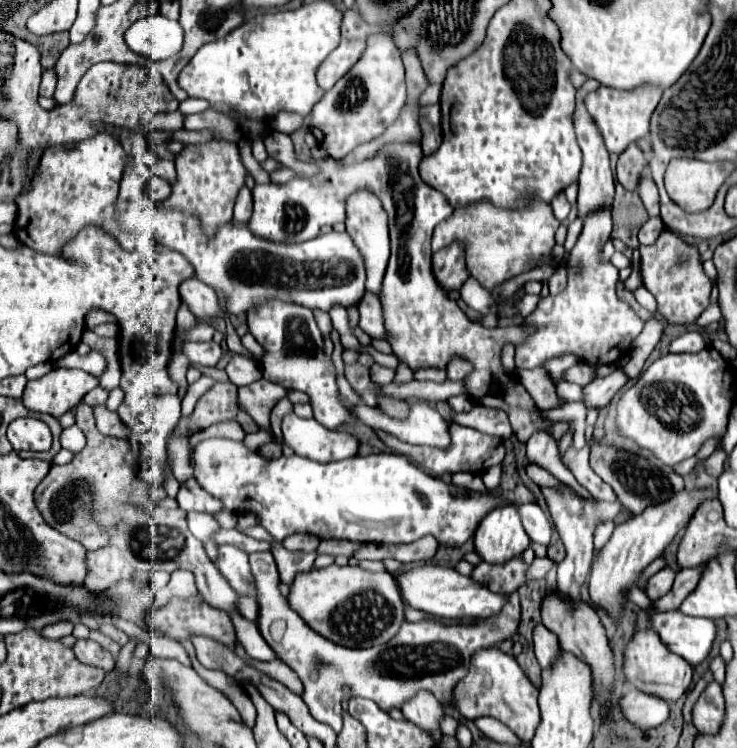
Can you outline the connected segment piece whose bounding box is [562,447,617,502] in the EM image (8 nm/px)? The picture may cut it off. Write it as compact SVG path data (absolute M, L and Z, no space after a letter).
M568 448L562 456L562 461L567 464L567 468L573 472L573 476L577 478L577 482L595 498L595 500L607 500L607 502L615 502L617 496L613 492L613 488L609 484L605 484L589 466L589 450L575 450Z

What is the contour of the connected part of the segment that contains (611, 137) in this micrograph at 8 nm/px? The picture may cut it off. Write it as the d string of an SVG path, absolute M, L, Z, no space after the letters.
M599 86L595 92L587 94L585 106L587 106L589 114L597 120L609 152L621 154L631 142L649 136L649 118L653 114L655 106L659 104L661 92L663 90L659 86L643 86L643 88L639 86L637 90L631 90L631 92L613 90L609 86Z

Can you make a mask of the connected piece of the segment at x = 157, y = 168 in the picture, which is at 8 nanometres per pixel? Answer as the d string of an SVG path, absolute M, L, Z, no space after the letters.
M157 158L157 162L151 166L151 172L153 172L153 176L163 178L163 180L167 180L167 182L171 182L171 180L177 178L173 160L161 160L161 158Z

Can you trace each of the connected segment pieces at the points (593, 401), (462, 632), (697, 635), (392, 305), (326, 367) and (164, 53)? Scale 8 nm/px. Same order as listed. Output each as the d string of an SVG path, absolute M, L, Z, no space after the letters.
M621 368L613 370L605 378L595 378L589 386L583 388L583 392L585 392L583 402L587 404L587 408L603 408L627 384L627 380L629 378Z
M269 552L251 554L251 570L257 584L257 602L261 606L257 622L261 636L277 658L301 678L303 700L313 718L329 724L335 732L341 732L341 702L345 698L369 698L389 712L391 708L401 710L401 702L409 702L417 690L429 690L443 706L453 706L453 686L465 678L473 654L485 646L497 646L499 642L513 638L519 626L519 594L511 592L497 618L451 626L437 620L421 620L417 624L403 622L397 636L387 644L373 648L345 648L321 638L295 610L289 608L285 596L281 596L277 588L279 572Z
M681 612L653 616L653 628L661 642L691 666L703 662L715 640L715 624L709 618L693 618Z
M395 142L385 144L373 158L357 162L349 168L335 172L335 160L311 160L323 170L313 178L295 176L287 184L265 184L253 188L253 216L249 220L249 230L259 238L269 238L269 242L297 244L315 238L321 226L345 220L345 198L359 188L373 190L387 214L391 230L391 258L383 278L383 312L385 330L389 330L389 344L397 360L405 362L413 372L419 368L439 368L447 370L453 358L463 358L471 362L473 370L465 376L467 394L487 406L505 410L513 424L513 434L519 442L527 442L535 432L549 432L555 422L541 416L541 410L529 396L529 392L519 384L501 364L501 350L505 344L517 346L535 331L533 326L516 325L505 328L488 329L481 324L473 324L465 312L449 300L447 292L439 288L431 272L431 234L433 228L451 216L453 206L447 198L425 184L419 176L419 162L423 158L419 142Z
M265 302L265 306L255 306L249 310L247 322L255 340L265 348L265 356L261 360L265 380L287 390L307 392L311 396L315 420L325 428L335 430L339 424L353 420L349 406L339 400L335 368L333 362L323 354L323 336L309 308L293 306L291 302Z
M161 14L137 20L127 32L129 50L153 62L175 56L183 46L183 30L177 20L167 20Z

